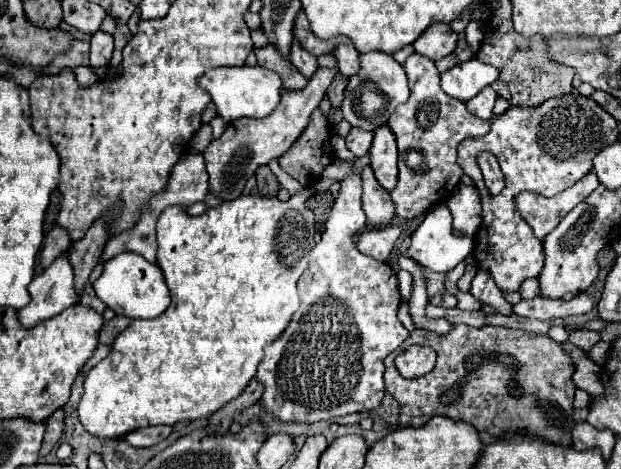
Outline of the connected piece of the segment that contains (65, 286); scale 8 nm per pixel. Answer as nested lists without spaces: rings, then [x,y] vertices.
[[[69,250],[59,254],[49,268],[29,284],[31,302],[17,312],[23,326],[33,326],[35,322],[57,316],[67,306],[79,302],[79,292],[75,290],[75,272],[69,262]]]

